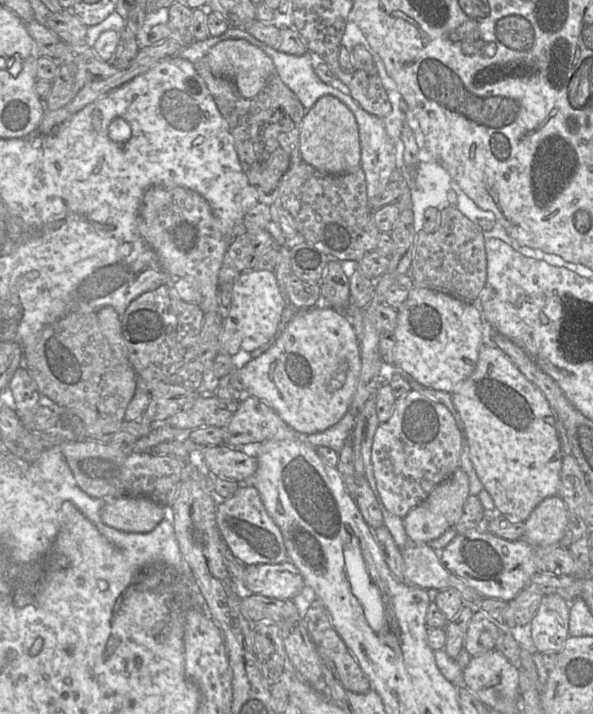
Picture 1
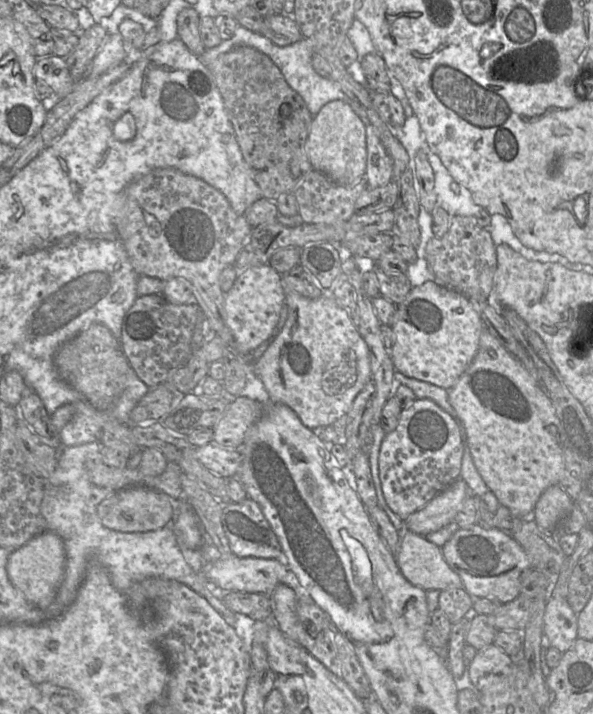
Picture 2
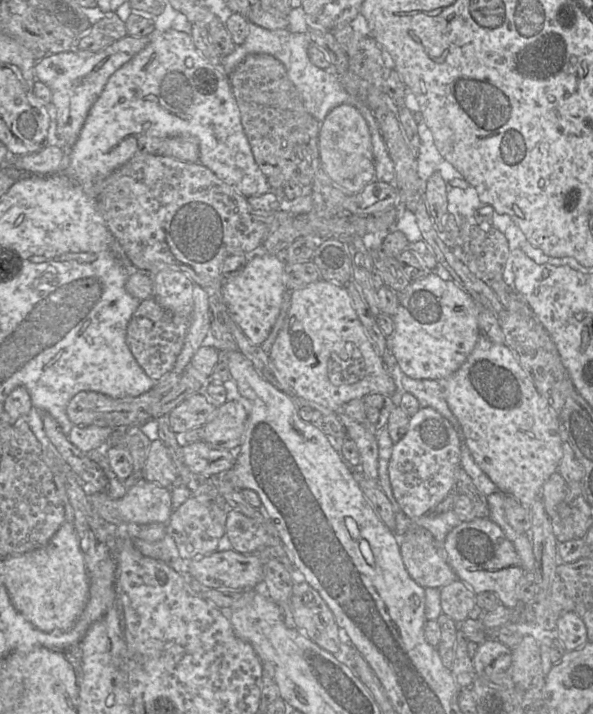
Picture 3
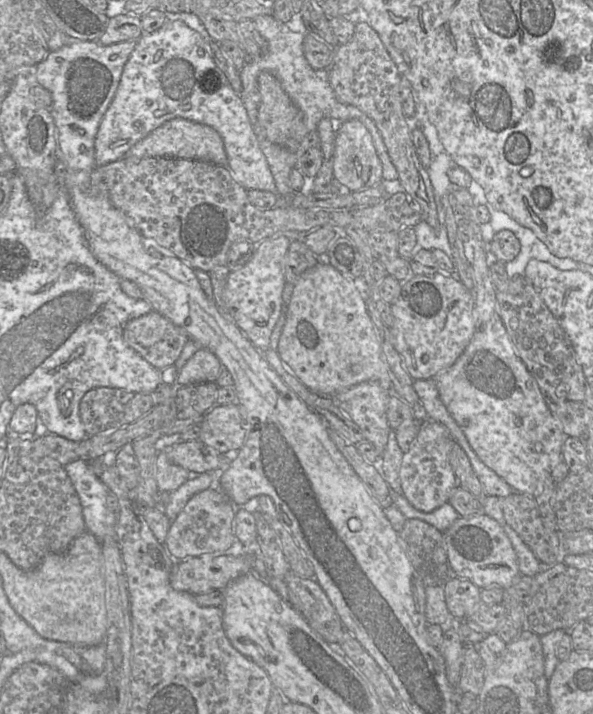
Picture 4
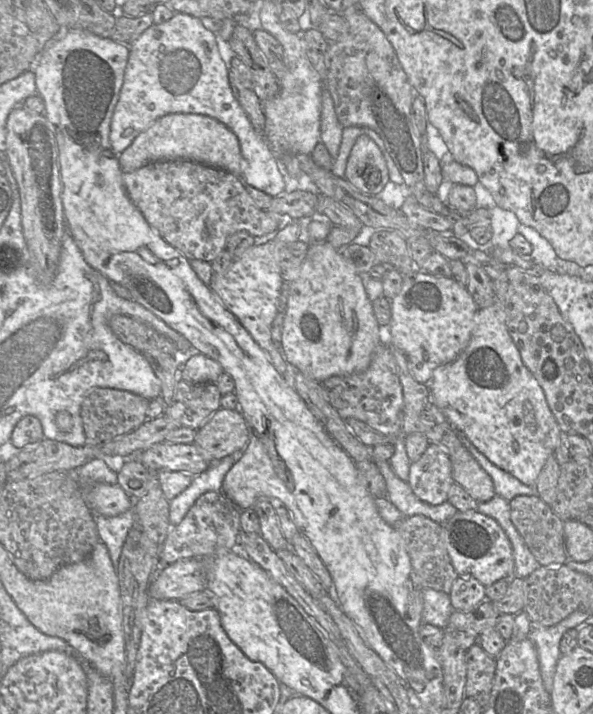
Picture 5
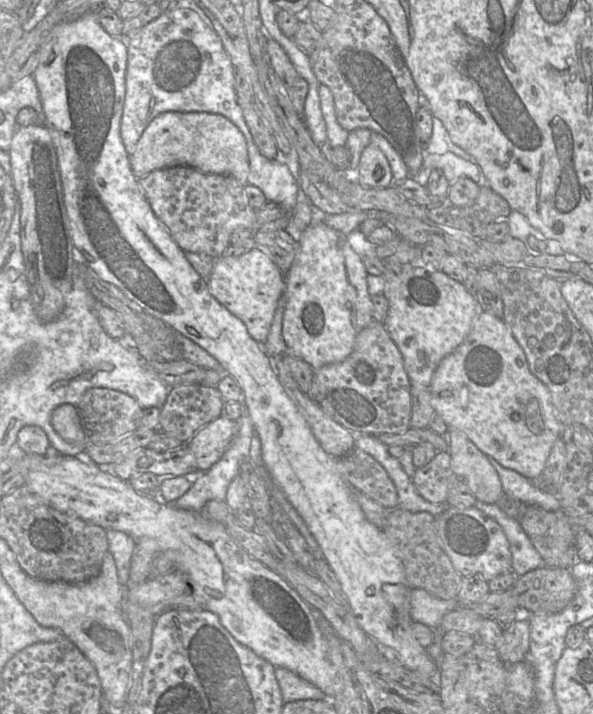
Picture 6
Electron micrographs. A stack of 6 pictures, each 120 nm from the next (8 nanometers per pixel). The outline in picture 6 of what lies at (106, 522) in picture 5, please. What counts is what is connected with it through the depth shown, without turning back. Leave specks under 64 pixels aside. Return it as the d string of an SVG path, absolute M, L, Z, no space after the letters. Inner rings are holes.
M113 529L106 530L106 536L108 551L114 558L119 581L125 588L128 584L131 557L137 541L129 534Z

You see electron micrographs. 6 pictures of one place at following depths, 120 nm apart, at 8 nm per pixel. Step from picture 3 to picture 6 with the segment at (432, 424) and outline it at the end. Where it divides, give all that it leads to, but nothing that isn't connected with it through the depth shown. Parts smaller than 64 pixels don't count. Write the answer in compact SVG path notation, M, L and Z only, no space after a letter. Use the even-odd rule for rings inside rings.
M438 451L425 466L416 468L412 478L416 491L431 503L445 503L455 478L448 451Z

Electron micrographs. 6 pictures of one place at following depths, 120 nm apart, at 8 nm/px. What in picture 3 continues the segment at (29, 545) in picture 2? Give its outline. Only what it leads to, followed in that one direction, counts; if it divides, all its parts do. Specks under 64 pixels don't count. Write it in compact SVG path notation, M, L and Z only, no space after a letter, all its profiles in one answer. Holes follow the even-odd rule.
M64 522L44 547L3 558L1 575L14 607L42 632L70 630L89 598L90 577L72 523Z

